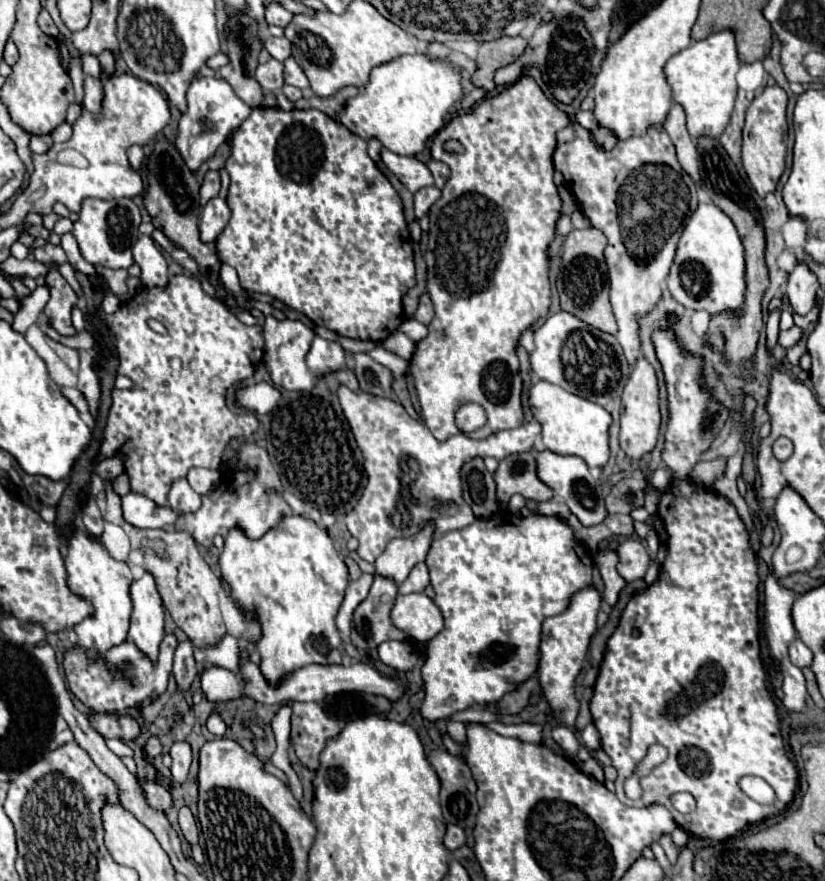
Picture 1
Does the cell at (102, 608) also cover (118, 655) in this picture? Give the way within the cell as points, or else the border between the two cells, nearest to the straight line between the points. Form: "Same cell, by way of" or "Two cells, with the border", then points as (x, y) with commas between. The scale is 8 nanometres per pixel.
Two cells, with the border (75, 647), (83, 650), (92, 661), (104, 663), (104, 655), (113, 646), (118, 646), (129, 640)

